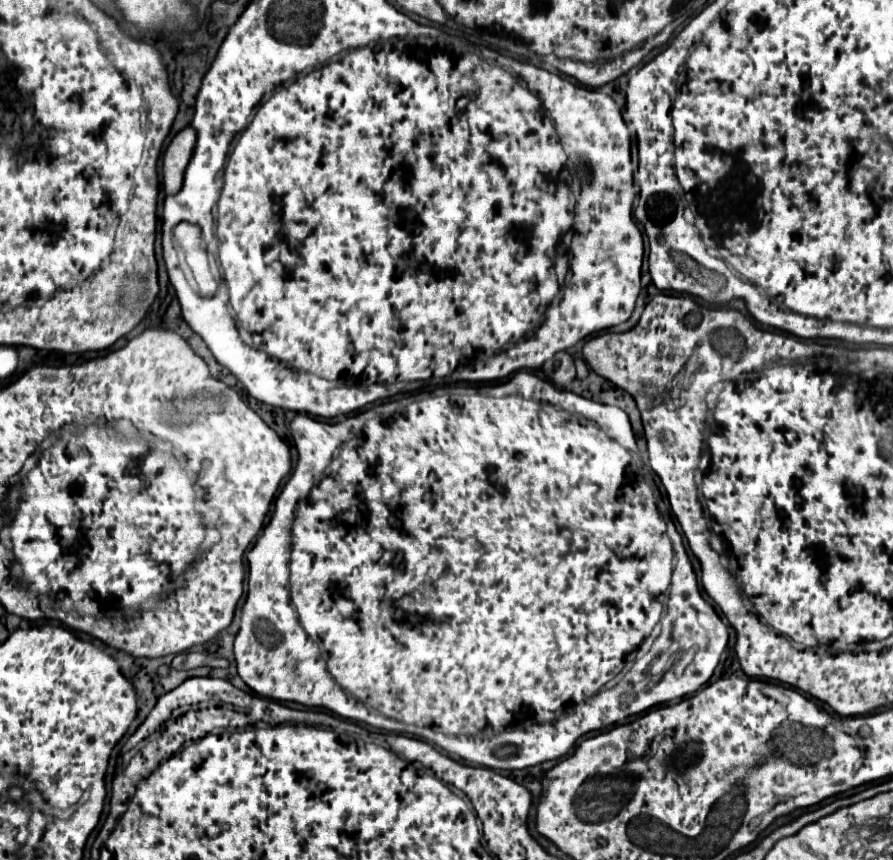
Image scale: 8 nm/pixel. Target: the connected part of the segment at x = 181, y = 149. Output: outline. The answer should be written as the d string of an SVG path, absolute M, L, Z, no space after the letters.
M186 126L180 130L164 154L164 192L176 194L184 182L184 170L196 148L196 130Z

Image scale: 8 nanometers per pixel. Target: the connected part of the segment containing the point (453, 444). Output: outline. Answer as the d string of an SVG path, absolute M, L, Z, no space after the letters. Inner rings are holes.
M528 370L516 372L503 383L472 383L472 390L468 390L472 394L460 392L450 396L430 396L426 400L413 402L424 391L390 399L334 424L320 422L308 414L298 414L290 422L290 436L298 456L312 456L312 460L296 462L286 486L275 500L270 524L258 536L252 552L246 554L248 596L242 608L240 630L234 640L238 676L246 682L246 686L264 698L298 702L308 708L326 708L340 718L364 722L382 732L396 732L423 739L452 758L492 770L518 770L548 760L558 760L574 746L580 736L614 726L628 716L640 714L662 702L680 700L702 688L710 680L726 649L728 630L714 608L702 598L696 574L672 520L668 520L670 538L666 536L666 522L660 516L654 494L642 476L638 446L629 448L629 444L636 444L638 437L632 422L628 420L628 414L620 408L576 396ZM326 440L346 442L340 444L338 452L326 450ZM504 496L516 496L516 504L504 504ZM340 540L356 540L356 544L340 544ZM672 546L676 552L674 574ZM668 584L668 608L661 615ZM686 654L692 654L692 660L678 676L674 672L674 664Z

